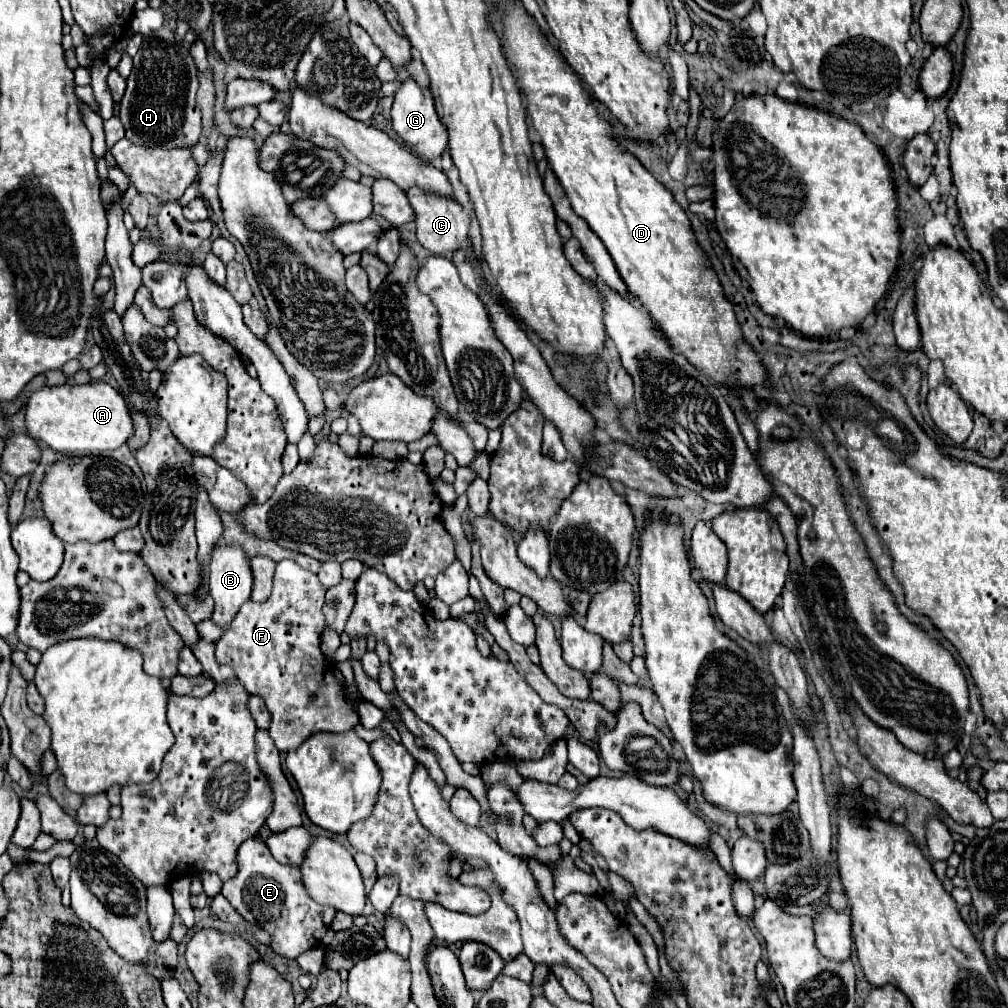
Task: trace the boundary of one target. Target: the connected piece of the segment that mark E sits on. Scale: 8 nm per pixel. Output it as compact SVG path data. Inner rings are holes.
M252 837L238 849L238 873L234 879L222 885L222 895L232 907L244 915L246 921L266 929L272 935L272 949L284 957L296 959L300 953L316 947L336 915L336 909L324 907L308 897L300 869L292 865L280 865L264 841Z

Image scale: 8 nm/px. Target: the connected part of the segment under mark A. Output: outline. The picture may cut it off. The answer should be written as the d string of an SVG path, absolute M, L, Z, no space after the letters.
M104 381L88 385L42 387L26 405L28 435L60 453L102 453L124 445L132 433L132 417L124 397Z

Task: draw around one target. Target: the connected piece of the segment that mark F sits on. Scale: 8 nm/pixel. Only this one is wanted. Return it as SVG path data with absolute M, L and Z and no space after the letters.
M284 559L276 563L270 599L266 603L246 601L228 633L216 641L216 661L230 665L244 687L266 701L272 715L270 737L282 753L296 749L318 731L344 733L360 725L342 683L324 679L326 663L320 651L324 595L326 589L320 585L318 575L302 569L294 559Z

